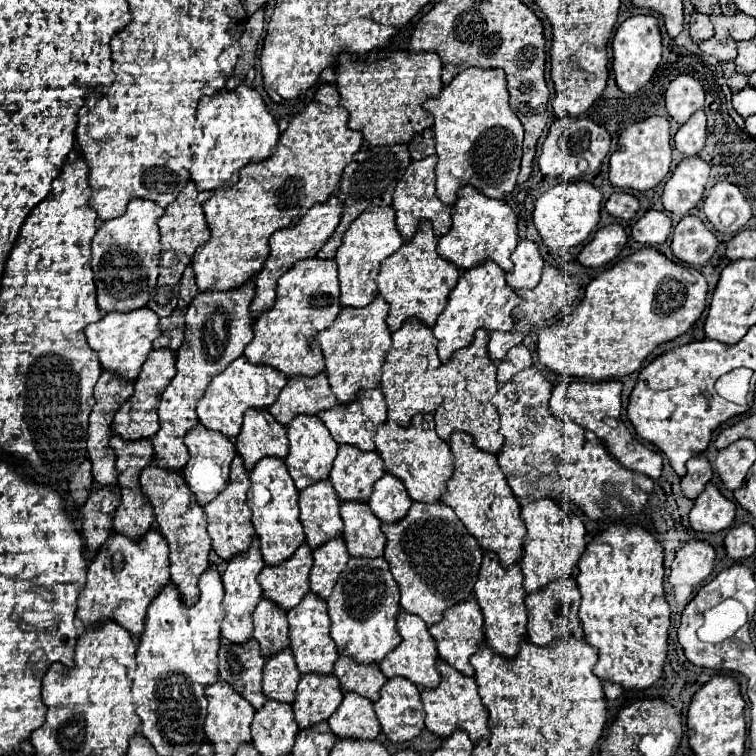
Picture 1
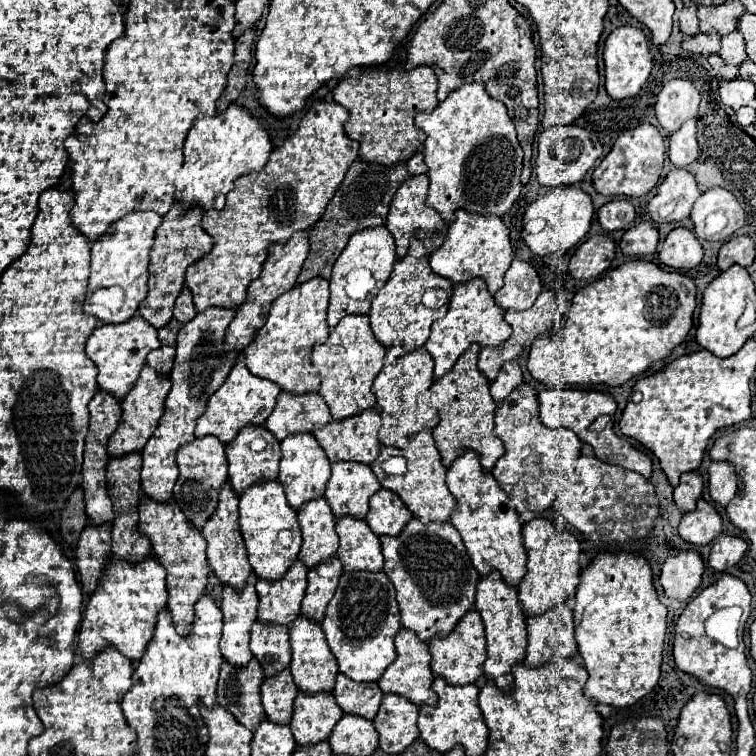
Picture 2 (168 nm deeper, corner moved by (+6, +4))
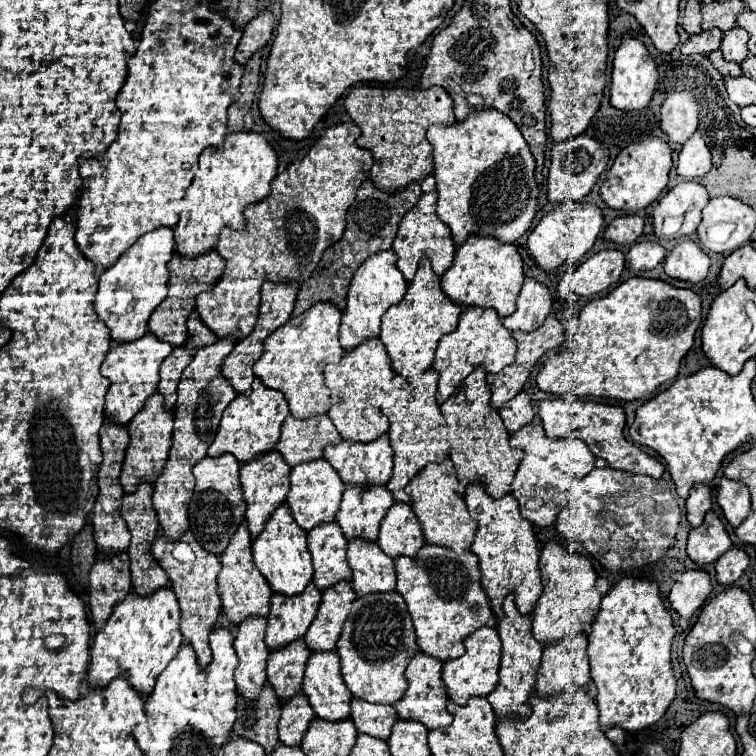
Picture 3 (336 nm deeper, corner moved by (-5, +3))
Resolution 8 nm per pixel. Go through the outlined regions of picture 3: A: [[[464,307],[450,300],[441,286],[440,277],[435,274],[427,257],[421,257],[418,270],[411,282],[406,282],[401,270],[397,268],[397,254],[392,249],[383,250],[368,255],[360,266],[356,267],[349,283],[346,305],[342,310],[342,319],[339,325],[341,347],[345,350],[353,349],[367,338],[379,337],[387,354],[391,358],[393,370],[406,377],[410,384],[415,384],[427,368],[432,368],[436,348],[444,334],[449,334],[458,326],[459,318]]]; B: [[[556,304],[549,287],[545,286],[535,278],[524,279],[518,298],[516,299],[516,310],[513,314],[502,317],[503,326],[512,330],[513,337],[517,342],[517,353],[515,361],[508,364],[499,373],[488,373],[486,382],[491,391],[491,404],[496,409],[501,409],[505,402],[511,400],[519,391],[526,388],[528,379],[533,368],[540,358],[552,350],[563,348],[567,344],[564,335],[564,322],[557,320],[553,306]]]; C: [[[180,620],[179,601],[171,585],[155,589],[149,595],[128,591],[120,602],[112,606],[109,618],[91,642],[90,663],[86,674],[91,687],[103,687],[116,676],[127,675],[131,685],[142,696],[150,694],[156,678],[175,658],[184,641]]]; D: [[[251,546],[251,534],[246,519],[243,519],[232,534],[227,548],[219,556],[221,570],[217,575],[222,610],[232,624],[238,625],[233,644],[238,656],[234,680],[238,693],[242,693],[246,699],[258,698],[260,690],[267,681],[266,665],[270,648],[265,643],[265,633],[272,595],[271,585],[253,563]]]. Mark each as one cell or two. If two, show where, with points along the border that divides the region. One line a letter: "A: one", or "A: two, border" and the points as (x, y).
A: two, border (408, 283), (402, 298), (381, 316), (378, 336)
B: two, border (553, 311), (534, 330), (516, 330), (513, 333)
C: one
D: two, border (267, 617), (249, 615), (238, 625)

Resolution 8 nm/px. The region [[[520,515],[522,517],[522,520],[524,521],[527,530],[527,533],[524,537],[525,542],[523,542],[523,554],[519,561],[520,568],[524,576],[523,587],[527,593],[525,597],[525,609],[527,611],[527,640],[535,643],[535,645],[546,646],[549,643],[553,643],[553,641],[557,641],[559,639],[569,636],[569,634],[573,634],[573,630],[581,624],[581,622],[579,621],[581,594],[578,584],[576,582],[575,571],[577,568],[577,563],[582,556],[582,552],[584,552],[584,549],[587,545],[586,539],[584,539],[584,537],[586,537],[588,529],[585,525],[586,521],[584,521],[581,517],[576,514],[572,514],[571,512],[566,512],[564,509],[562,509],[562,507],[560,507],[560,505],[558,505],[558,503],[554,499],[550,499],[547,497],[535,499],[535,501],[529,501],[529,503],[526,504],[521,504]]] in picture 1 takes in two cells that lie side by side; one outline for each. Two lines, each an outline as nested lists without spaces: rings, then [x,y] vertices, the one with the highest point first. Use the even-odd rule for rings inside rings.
[[[547,497],[521,504],[520,515],[527,533],[523,542],[523,554],[519,564],[524,576],[526,593],[542,589],[553,579],[567,577],[575,573],[577,563],[586,547],[586,521],[576,514],[566,512],[554,499]]]
[[[576,573],[567,577],[553,579],[542,589],[528,593],[525,597],[527,611],[527,640],[535,645],[546,646],[573,634],[573,630],[581,624],[579,621],[579,607],[581,594],[576,582]]]

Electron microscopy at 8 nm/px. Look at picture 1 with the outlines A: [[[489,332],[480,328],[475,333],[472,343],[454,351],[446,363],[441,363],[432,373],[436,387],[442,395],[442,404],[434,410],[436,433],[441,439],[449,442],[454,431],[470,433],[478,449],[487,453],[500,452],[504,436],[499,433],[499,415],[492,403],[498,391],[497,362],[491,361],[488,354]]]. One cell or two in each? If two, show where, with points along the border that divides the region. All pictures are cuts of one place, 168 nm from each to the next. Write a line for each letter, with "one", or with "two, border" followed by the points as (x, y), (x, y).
A: one

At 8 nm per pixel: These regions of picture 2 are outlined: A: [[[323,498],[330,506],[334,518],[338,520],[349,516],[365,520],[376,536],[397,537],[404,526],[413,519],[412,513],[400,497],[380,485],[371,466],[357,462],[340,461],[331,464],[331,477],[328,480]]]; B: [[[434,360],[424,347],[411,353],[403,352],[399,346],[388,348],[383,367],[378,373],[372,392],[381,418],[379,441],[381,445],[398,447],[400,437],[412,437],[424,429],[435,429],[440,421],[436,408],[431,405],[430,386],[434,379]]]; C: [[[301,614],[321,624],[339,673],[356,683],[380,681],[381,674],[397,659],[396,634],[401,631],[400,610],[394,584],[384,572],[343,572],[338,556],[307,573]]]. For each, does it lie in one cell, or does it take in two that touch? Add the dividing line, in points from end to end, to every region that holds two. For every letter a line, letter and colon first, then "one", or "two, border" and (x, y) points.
A: two, border (382, 488), (369, 500), (369, 508), (365, 514), (365, 519)
B: one
C: two, border (343, 572), (339, 576), (335, 591), (325, 608), (321, 623)

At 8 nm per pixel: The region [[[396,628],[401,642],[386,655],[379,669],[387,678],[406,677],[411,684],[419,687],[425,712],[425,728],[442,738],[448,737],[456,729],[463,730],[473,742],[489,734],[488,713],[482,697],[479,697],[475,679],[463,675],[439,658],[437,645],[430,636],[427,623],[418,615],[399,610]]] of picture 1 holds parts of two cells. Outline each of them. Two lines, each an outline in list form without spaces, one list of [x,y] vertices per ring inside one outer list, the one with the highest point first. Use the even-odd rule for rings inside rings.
[[[399,610],[396,616],[396,628],[401,642],[379,664],[382,674],[387,678],[397,676],[406,677],[411,684],[416,684],[419,690],[437,687],[439,681],[441,681],[441,675],[437,668],[439,654],[437,645],[430,636],[427,623],[421,617],[418,617],[418,615]]]
[[[437,659],[438,672],[441,681],[434,688],[420,690],[420,699],[425,712],[425,728],[439,737],[446,738],[454,730],[463,730],[468,733],[473,742],[489,734],[488,713],[479,697],[478,685],[473,676],[463,675],[446,661]]]

